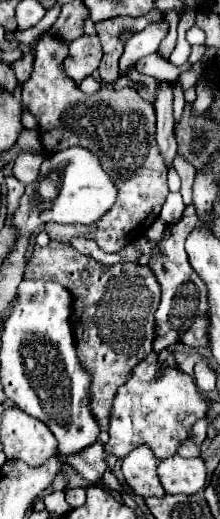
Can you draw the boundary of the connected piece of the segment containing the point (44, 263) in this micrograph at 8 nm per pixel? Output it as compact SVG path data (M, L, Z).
M51 241L47 248L37 244L33 246L23 278L51 280L71 292L77 354L81 364L85 364L85 368L93 374L91 408L101 430L109 430L109 412L117 388L123 386L133 368L151 354L151 342L155 336L153 314L159 306L159 284L153 272L147 266L137 266L135 262L105 266L89 256L81 256L69 244Z

